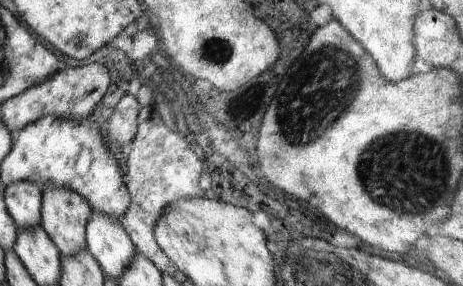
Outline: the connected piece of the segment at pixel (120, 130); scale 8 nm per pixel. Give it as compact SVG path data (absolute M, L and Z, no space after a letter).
M126 93L114 107L111 118L107 120L107 137L119 145L131 143L138 128L137 118L141 105L137 103L137 97Z

